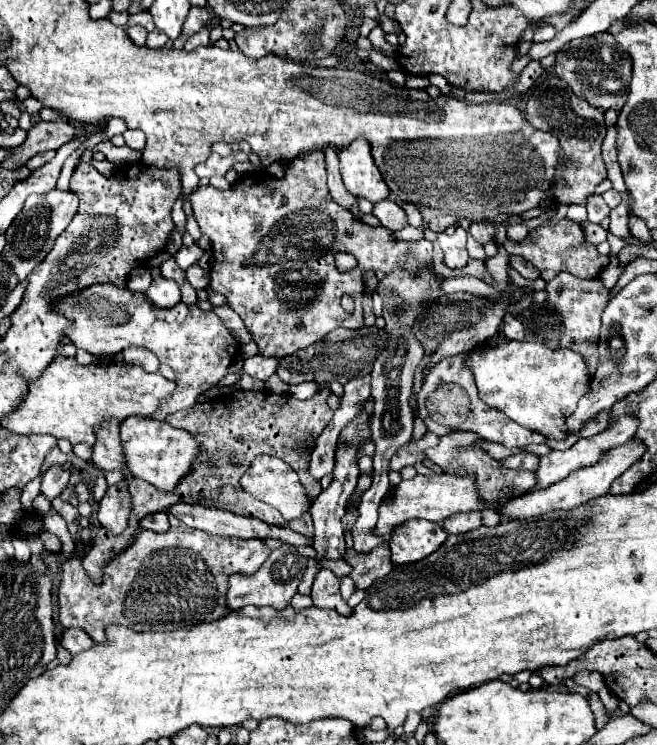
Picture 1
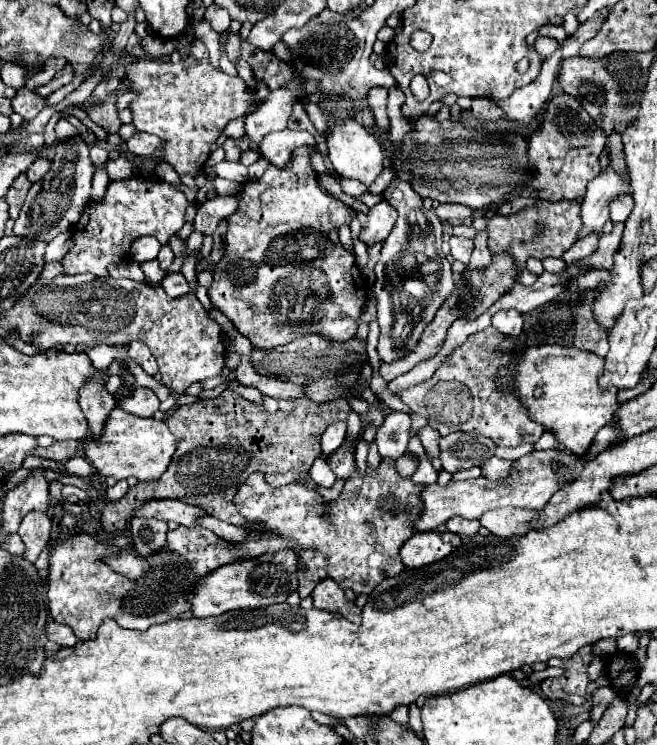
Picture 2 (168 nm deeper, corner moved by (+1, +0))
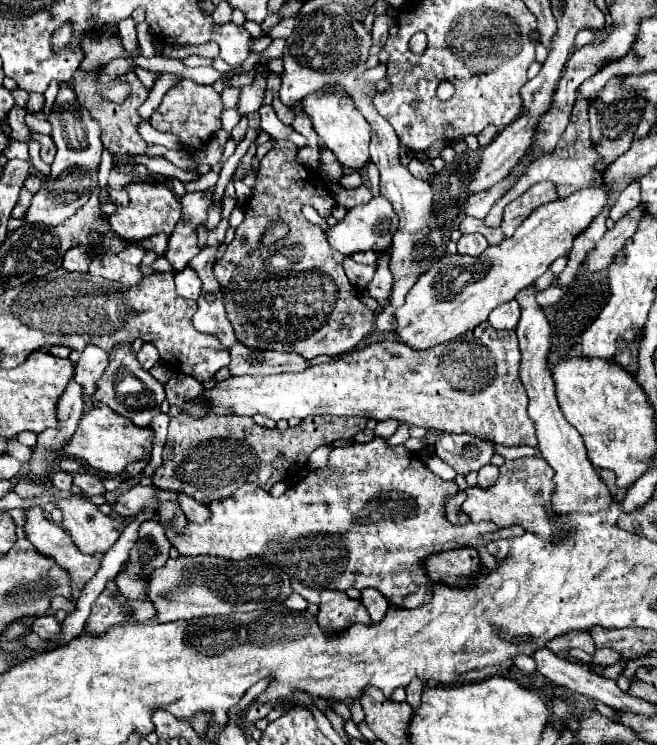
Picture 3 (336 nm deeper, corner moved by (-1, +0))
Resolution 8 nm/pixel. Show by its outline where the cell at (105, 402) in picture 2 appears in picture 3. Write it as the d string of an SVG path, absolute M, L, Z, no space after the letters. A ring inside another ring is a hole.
M87 345L81 359L75 363L73 375L73 381L77 381L83 387L83 395L87 399L93 397L97 381L101 379L105 367L107 367L107 351L99 349L97 345Z

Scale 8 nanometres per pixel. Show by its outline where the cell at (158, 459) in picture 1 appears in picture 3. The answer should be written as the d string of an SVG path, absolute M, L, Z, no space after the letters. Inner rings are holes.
M95 405L83 413L77 431L59 453L59 459L77 459L103 475L119 475L131 461L147 459L151 455L151 437L153 431L149 427L129 423L125 417L113 413L107 405Z

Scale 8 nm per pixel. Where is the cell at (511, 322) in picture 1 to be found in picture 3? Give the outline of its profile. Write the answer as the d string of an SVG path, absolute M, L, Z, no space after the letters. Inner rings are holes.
M511 301L503 307L495 307L495 311L489 315L489 323L495 329L515 329L519 323L519 303Z

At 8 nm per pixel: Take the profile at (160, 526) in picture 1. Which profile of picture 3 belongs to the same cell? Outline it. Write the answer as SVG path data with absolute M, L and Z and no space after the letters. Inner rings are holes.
M157 519L147 521L139 529L139 539L129 555L129 565L115 577L115 585L125 601L147 599L147 577L151 571L165 565L169 559L171 543L163 533L163 527Z

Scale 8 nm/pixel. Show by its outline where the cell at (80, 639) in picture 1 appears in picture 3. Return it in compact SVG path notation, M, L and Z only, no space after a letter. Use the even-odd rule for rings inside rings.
M43 615L31 623L31 631L37 633L41 639L53 639L61 631L61 625L53 615Z

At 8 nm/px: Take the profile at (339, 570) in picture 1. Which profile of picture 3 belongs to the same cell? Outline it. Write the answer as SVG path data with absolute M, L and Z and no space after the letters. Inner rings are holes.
M177 493L177 499L179 499L179 505L181 505L181 509L185 511L185 515L187 515L187 519L189 519L191 523L205 523L205 521L211 517L209 509L207 509L205 505L193 501L189 495Z

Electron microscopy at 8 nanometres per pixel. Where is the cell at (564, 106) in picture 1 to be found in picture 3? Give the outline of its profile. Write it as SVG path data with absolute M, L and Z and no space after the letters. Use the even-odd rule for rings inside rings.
M577 95L577 103L573 107L573 113L571 113L571 121L569 121L569 127L565 129L563 133L563 139L559 141L557 149L541 159L537 159L529 169L527 173L517 181L517 185L507 193L503 195L489 211L489 215L485 217L485 223L487 227L499 227L501 223L501 211L507 203L511 203L515 197L523 195L531 185L535 185L537 181L543 181L543 179L549 179L557 185L557 193L559 197L567 197L579 189L587 189L587 187L599 187L601 185L601 179L595 175L593 171L593 165L601 159L599 153L595 151L593 143L591 143L591 137L589 137L589 101L583 97L583 95Z

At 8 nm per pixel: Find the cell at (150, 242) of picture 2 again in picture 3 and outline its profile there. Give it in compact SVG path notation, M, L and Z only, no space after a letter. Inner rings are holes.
M129 247L129 249L125 249L125 251L121 251L118 254L119 259L123 259L125 263L133 263L133 265L139 265L141 263L141 259L143 259L143 255L145 255L145 249L141 249L141 247Z

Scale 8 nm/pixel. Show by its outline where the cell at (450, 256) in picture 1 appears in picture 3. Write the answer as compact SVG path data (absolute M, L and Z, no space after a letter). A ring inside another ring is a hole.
M473 233L473 235L463 235L459 241L457 241L457 249L459 253L463 255L481 255L485 249L489 247L487 239L481 235L481 233Z

